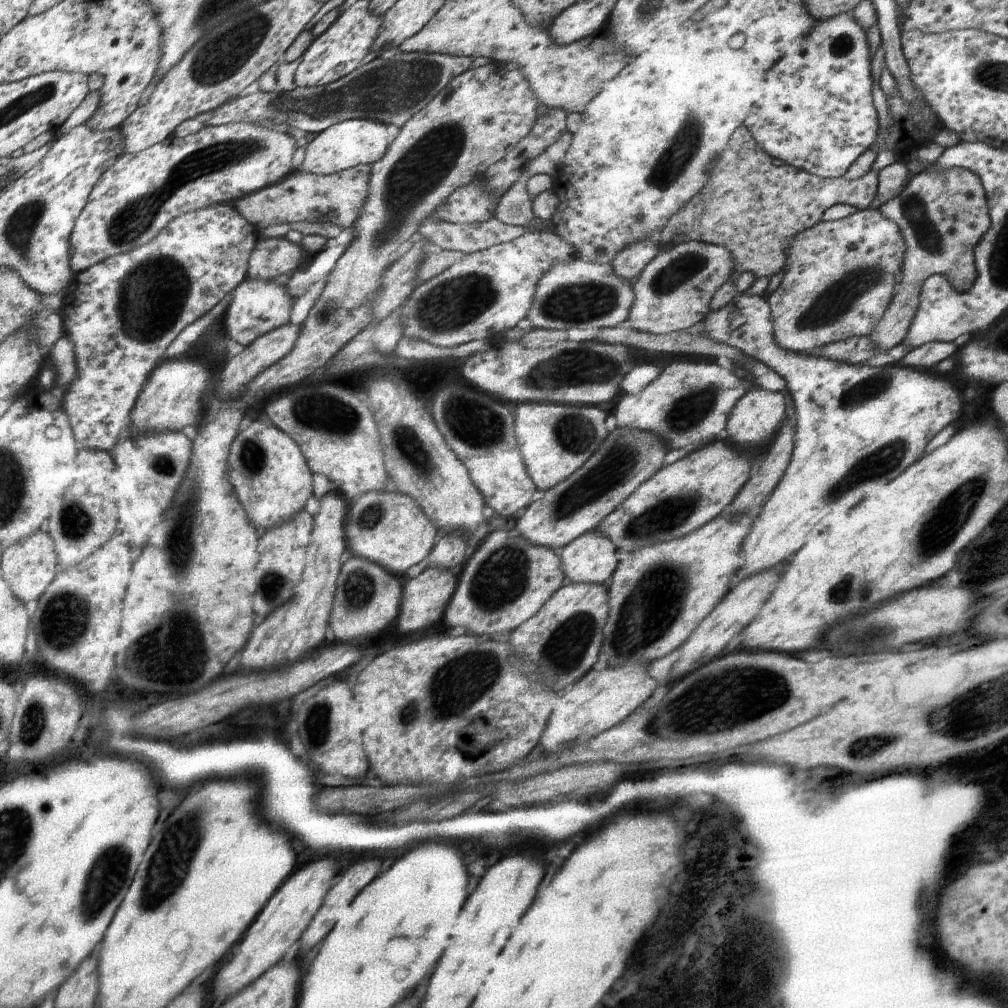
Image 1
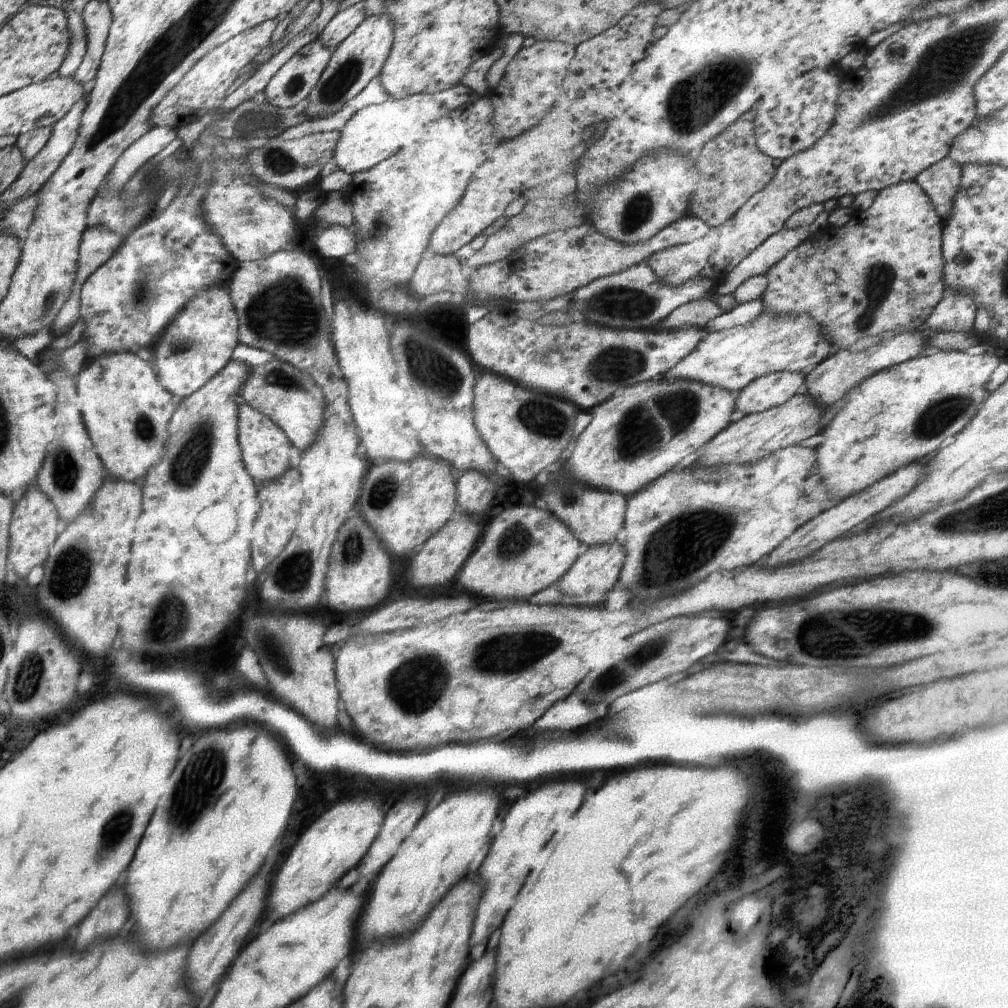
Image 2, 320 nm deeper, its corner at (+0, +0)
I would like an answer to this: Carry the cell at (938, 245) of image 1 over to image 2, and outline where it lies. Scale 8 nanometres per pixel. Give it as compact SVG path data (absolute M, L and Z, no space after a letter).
M944 157L924 170L915 180L931 198L932 204L935 205L942 220L948 216L952 208L961 176L961 166L949 157Z

